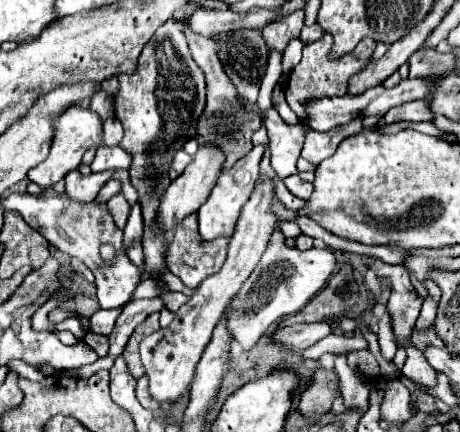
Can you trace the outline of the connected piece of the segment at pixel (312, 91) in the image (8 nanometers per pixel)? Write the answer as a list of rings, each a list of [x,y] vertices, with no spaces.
[[[324,33],[322,39],[310,43],[304,47],[304,55],[302,61],[292,69],[292,73],[288,75],[288,83],[286,83],[286,101],[292,107],[292,111],[298,117],[304,117],[304,107],[302,101],[304,99],[312,99],[312,97],[340,97],[346,95],[346,81],[350,79],[350,75],[354,75],[354,71],[360,71],[362,67],[368,65],[372,51],[376,49],[374,39],[362,39],[362,43],[356,45],[356,49],[350,55],[344,55],[338,61],[330,61],[326,59],[326,51],[330,51],[330,43],[332,37],[328,33]]]

